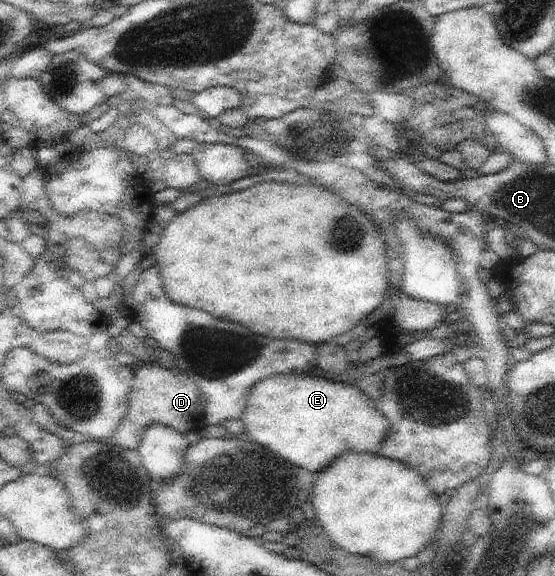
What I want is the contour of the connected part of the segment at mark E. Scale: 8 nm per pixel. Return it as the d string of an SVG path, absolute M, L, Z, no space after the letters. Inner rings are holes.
M291 374L270 376L256 384L250 392L248 404L244 408L241 421L246 426L244 437L272 450L284 460L296 464L298 468L310 473L320 474L346 452L368 452L380 455L380 446L388 438L390 422L376 404L355 385L332 382L310 374Z

